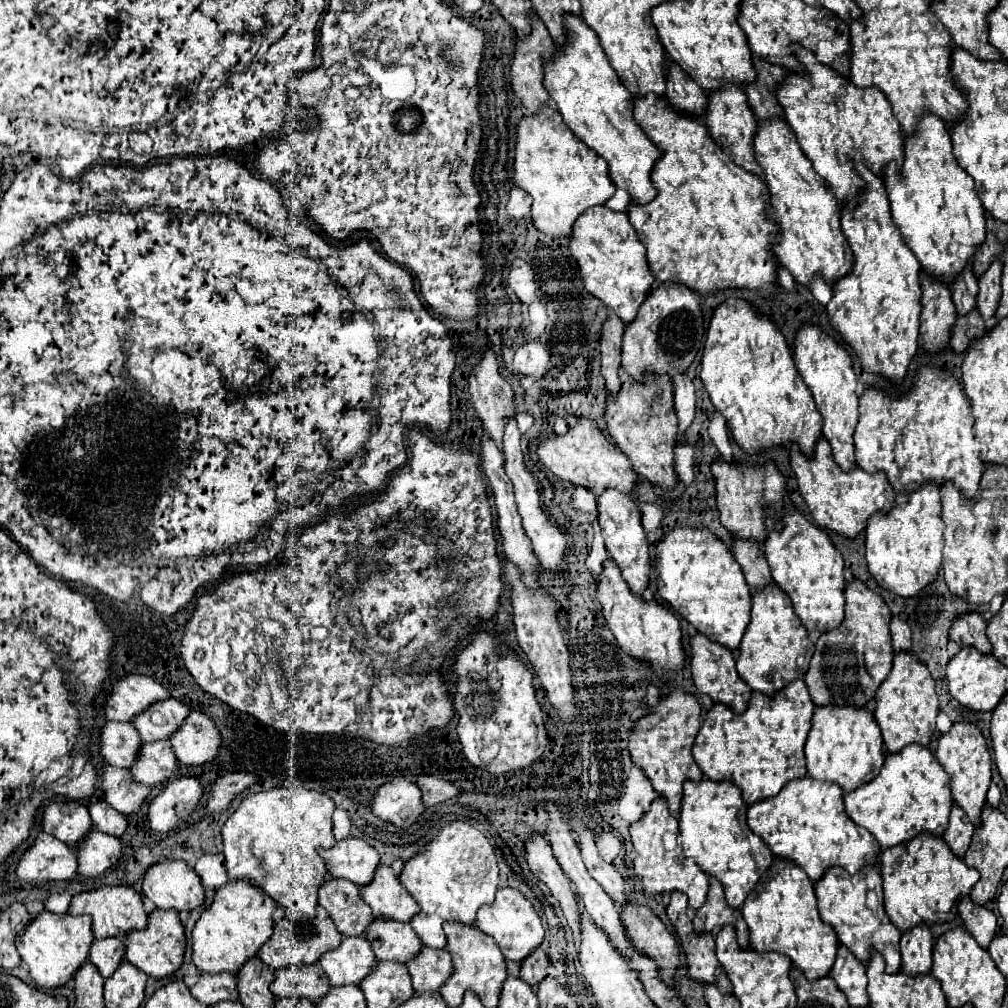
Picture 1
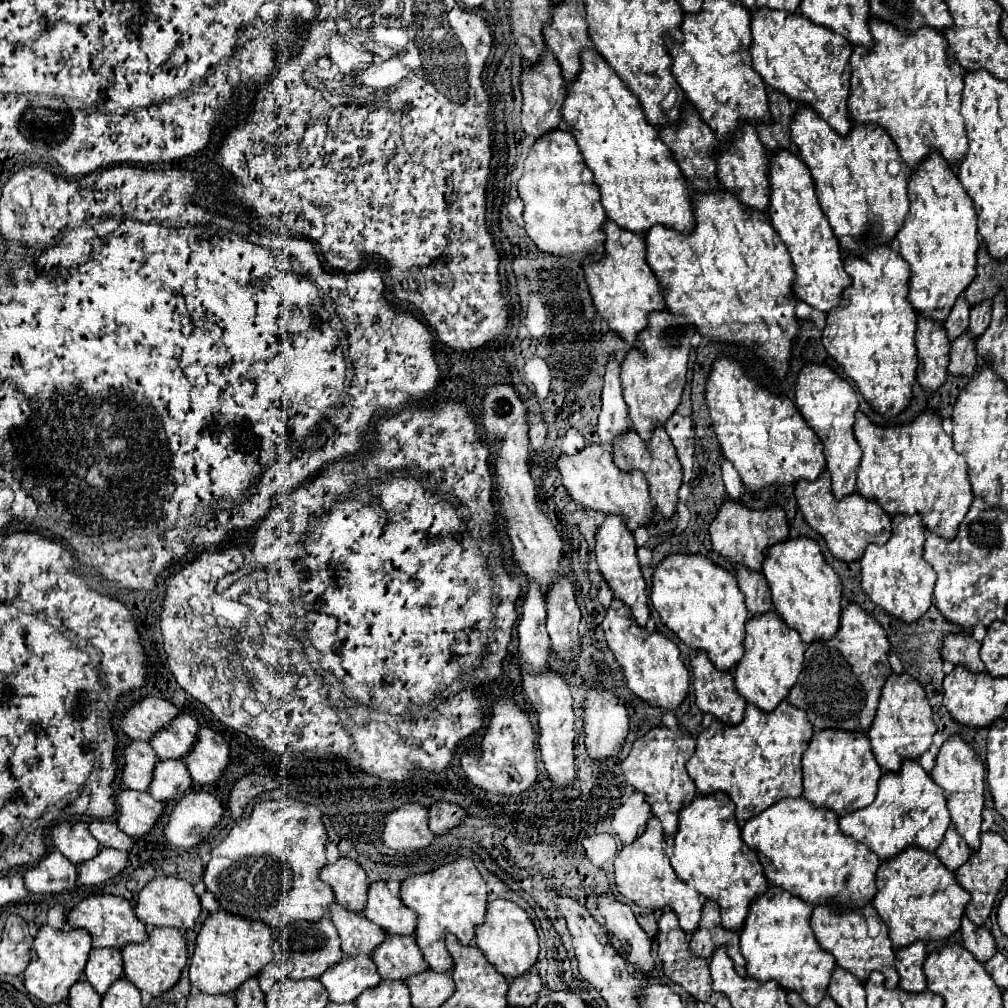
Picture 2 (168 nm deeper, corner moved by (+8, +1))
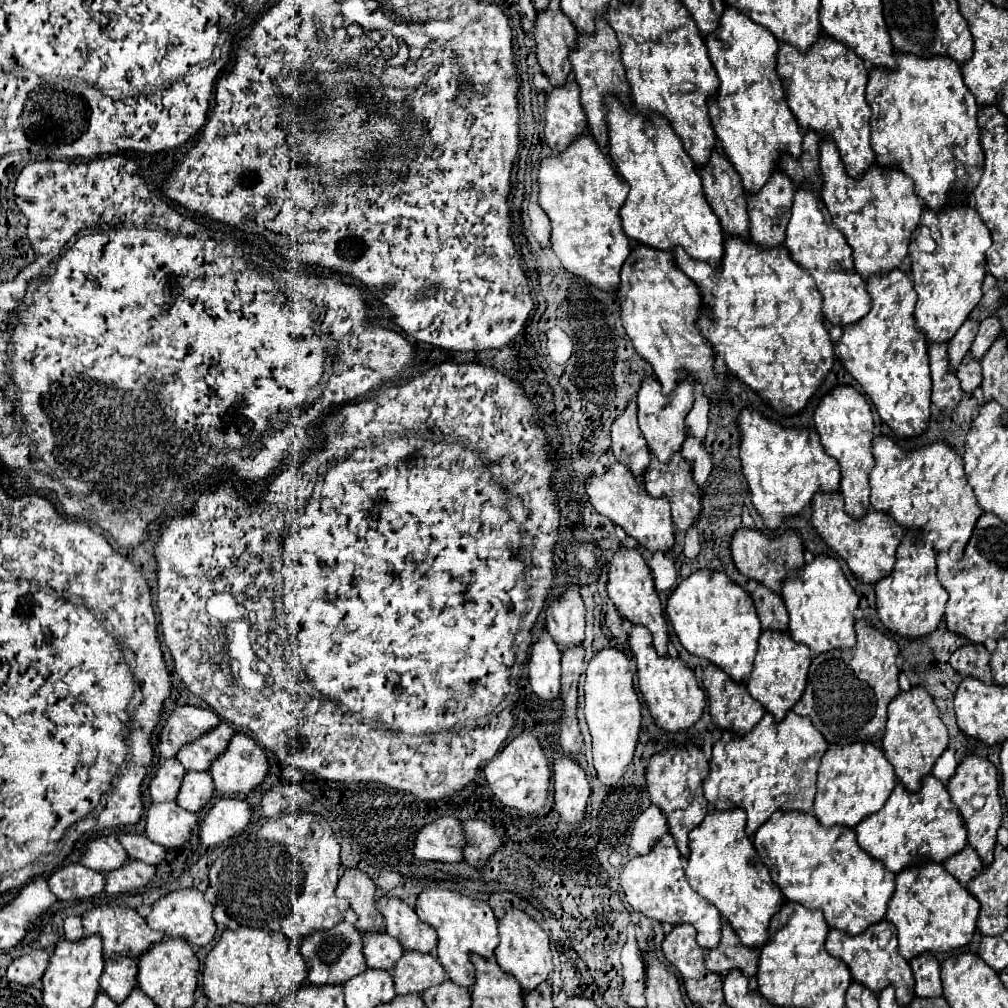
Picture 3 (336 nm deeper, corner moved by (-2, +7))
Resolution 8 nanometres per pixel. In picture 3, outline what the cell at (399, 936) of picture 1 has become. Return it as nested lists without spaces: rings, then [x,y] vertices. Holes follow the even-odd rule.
[[[406,950],[402,958],[394,964],[392,978],[396,984],[396,994],[412,994],[412,992],[422,994],[428,986],[444,982],[446,972],[432,954]]]

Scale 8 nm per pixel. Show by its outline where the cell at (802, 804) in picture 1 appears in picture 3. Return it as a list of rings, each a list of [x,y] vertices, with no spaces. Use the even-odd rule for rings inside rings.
[[[780,810],[756,830],[752,842],[782,894],[822,910],[830,928],[860,934],[884,918],[894,892],[894,874],[866,850],[860,850],[852,828],[838,824],[826,828],[812,812]]]

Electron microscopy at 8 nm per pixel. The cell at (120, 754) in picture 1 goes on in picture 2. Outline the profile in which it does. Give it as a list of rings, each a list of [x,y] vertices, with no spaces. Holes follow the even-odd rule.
[[[130,740],[124,746],[122,758],[124,758],[124,772],[122,772],[124,786],[130,790],[148,792],[150,780],[152,780],[152,770],[158,760],[154,748],[150,748],[148,742]]]

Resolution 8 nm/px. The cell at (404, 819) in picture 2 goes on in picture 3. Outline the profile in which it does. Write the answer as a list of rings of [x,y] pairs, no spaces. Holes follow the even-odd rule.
[[[442,816],[418,830],[414,840],[414,856],[420,860],[460,862],[464,858],[462,846],[464,832],[460,830],[460,822],[452,816]]]

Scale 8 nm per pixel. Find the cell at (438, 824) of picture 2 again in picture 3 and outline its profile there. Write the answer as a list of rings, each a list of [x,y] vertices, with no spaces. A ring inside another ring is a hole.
[[[462,820],[460,824],[466,836],[464,860],[472,866],[482,866],[502,846],[500,836],[484,820]]]

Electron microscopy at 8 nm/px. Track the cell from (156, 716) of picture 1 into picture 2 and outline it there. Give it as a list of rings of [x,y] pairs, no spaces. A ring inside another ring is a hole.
[[[180,714],[168,728],[158,732],[150,742],[160,760],[184,758],[194,748],[198,738],[198,720],[188,714]]]

